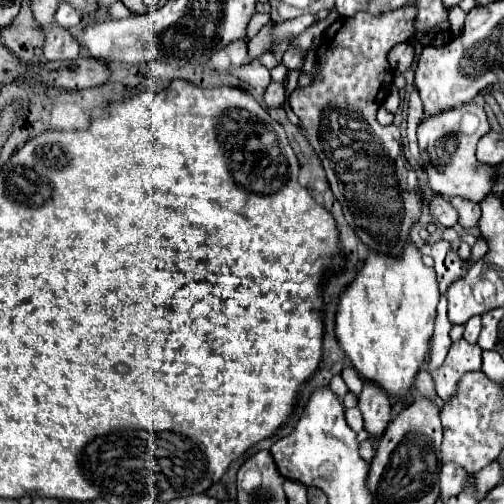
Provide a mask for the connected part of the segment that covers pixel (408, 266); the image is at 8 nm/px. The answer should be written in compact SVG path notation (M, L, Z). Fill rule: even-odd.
M413 243L401 259L369 253L355 281L341 293L335 325L341 351L363 381L381 387L391 399L409 403L415 379L427 363L439 295L435 271L423 265Z

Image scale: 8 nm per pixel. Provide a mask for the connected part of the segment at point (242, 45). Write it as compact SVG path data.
M237 41L237 43L233 43L233 45L227 45L225 51L227 51L233 67L241 67L241 65L247 65L247 63L253 61L253 59L249 57L249 53L247 53L247 43L245 43L245 41Z

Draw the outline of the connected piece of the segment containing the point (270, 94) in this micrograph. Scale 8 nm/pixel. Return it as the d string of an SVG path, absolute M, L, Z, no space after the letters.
M277 81L269 83L269 87L265 89L265 103L267 107L281 107L285 103L283 83L277 83Z

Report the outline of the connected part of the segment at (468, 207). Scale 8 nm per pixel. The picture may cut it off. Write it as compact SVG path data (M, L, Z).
M453 197L451 199L453 207L459 211L459 223L463 227L473 227L471 223L477 223L481 217L481 207L475 201L467 201L463 197Z

